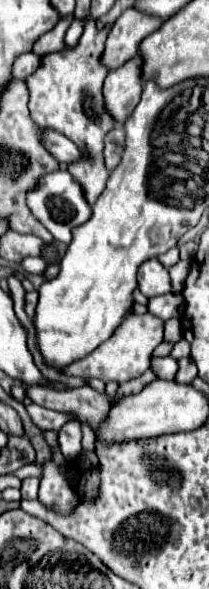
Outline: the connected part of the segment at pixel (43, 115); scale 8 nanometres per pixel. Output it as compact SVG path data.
M89 19L75 47L65 47L61 51L45 55L41 59L41 67L25 79L31 95L29 111L35 123L39 123L41 127L59 131L83 151L83 159L79 159L77 163L71 163L69 173L83 187L83 193L89 205L97 201L109 177L109 171L103 161L103 147L105 147L105 135L113 129L113 123L111 119L107 119L107 111L103 111L101 87L107 75L107 69L101 67L99 63L99 55L103 53L107 31L109 31L107 27L103 31L97 31L95 21Z

